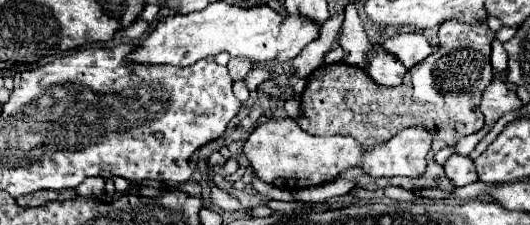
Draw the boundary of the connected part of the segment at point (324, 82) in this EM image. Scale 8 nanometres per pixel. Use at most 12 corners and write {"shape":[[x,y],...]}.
{"shape":[[445,21],[397,87],[321,65],[299,127],[361,145],[433,133],[413,191],[457,187],[433,155],[483,127],[495,33]]}

